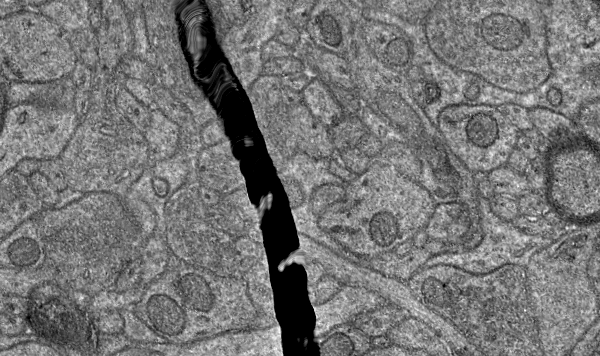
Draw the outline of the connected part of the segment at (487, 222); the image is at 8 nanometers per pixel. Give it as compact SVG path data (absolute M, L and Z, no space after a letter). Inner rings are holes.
M478 194L478 210L483 238L473 249L460 249L454 252L443 252L432 255L422 268L435 265L451 265L475 275L483 275L494 271L505 264L526 267L530 257L537 251L547 247L554 240L540 235L530 235L516 228L511 221L505 221L494 214L489 200Z

